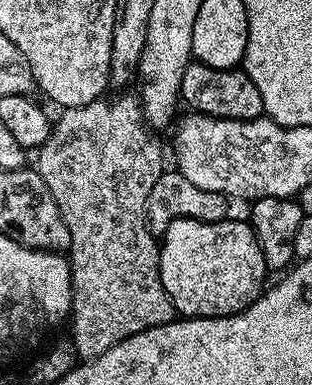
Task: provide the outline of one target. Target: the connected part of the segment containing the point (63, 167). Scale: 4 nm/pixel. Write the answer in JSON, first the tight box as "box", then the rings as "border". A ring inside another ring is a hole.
{"box":[36,97,175,361],"border":[[[135,97],[93,100],[88,106],[67,108],[61,115],[53,121],[48,139],[37,149],[36,171],[44,178],[64,226],[68,226],[72,293],[68,325],[74,335],[73,351],[87,361],[104,354],[104,350],[112,350],[116,342],[140,334],[140,330],[175,319],[174,307],[160,278],[160,244],[146,223],[146,199],[164,171],[164,164],[162,148],[154,141],[155,133],[147,128],[141,103]]]}

